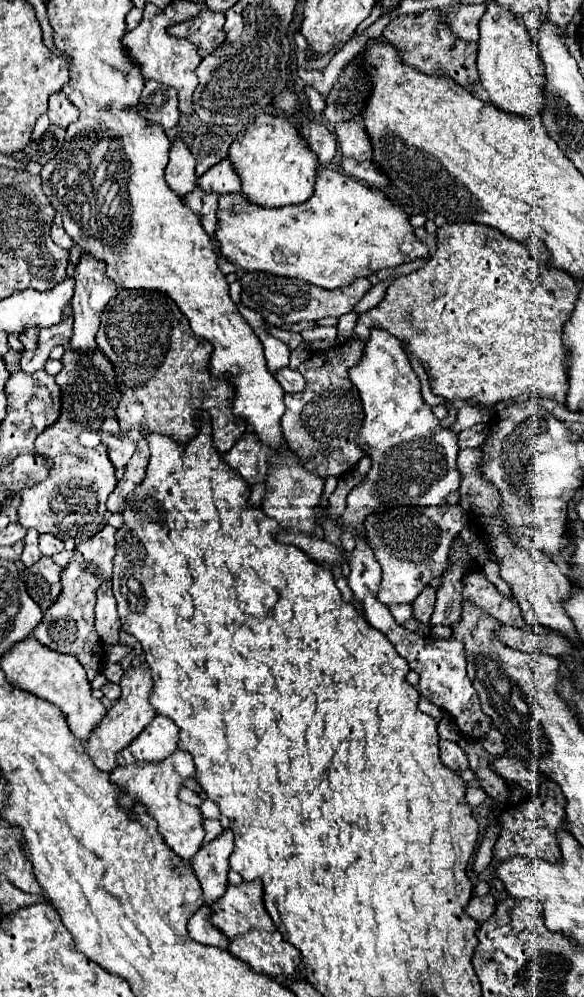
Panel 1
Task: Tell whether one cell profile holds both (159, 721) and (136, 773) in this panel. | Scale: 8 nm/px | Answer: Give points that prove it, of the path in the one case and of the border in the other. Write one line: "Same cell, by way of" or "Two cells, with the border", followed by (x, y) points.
Two cells, with the border (118, 767), (133, 763), (161, 763), (161, 761), (165, 760), (168, 756), (170, 756), (170, 754), (173, 754), (174, 750), (178, 749)

